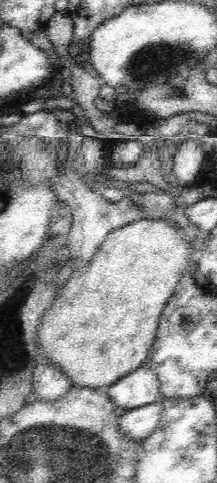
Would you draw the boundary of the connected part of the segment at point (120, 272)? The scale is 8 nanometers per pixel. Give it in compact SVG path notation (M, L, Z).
M144 217L110 232L90 262L72 271L66 284L60 286L53 306L38 322L38 345L44 357L78 387L105 389L134 372L148 356L162 312L183 273L194 267L191 251L188 237L167 220Z

